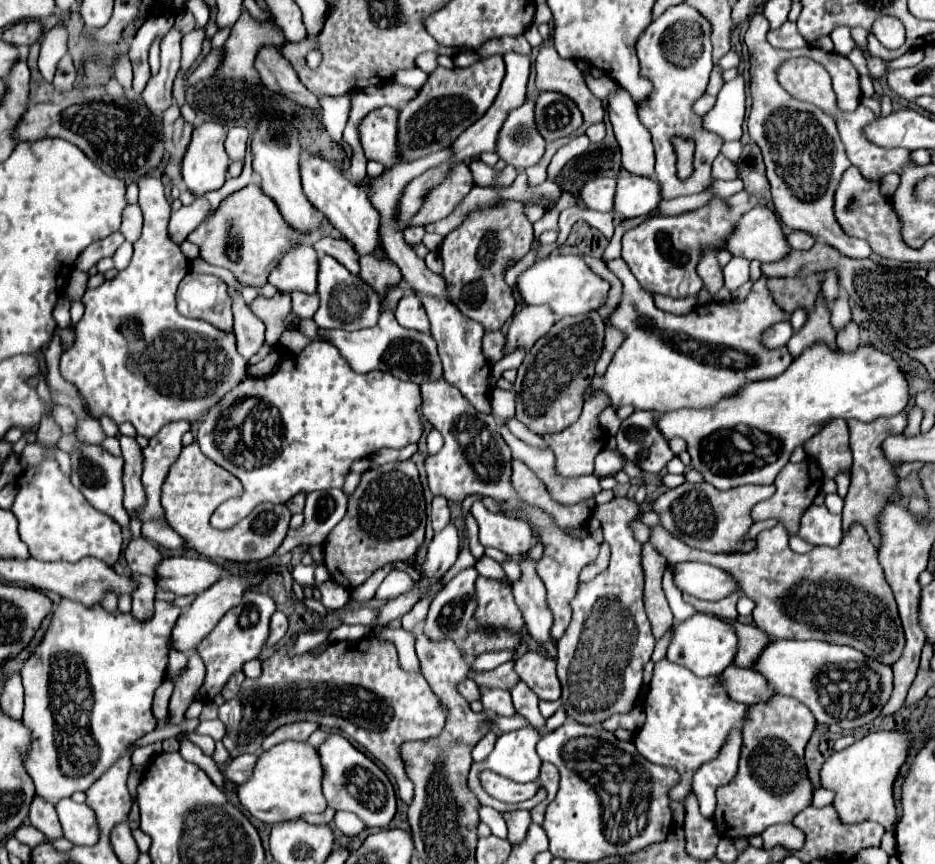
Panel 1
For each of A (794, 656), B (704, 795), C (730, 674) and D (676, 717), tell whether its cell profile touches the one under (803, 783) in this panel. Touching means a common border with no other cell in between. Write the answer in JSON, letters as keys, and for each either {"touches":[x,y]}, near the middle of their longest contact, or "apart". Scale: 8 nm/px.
{"A":{"touches":[801,703]},"B":{"touches":[733,778]},"C":{"touches":[761,700]},"D":{"touches":[744,717]}}

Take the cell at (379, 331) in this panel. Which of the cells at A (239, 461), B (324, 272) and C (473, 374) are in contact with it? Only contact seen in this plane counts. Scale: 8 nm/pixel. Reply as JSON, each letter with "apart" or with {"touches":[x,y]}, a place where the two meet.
{"A":{"touches":[368,371]},"B":{"touches":[354,330]},"C":{"touches":[437,352]}}

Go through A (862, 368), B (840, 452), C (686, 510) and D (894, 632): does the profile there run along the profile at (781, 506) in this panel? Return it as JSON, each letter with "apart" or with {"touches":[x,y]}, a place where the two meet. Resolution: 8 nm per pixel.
{"A":{"touches":[780,471]},"B":{"touches":[818,466]},"C":{"touches":[761,501]},"D":{"touches":[785,527]}}

